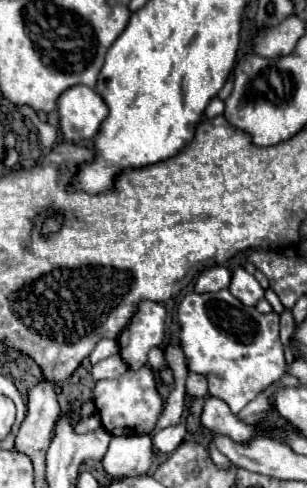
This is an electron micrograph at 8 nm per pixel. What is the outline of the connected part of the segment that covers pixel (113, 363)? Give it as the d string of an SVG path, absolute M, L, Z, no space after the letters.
M114 354L114 356L110 356L110 358L106 358L106 360L98 362L98 364L94 364L90 374L92 374L94 382L98 382L98 380L106 380L106 378L118 378L126 370L128 370L128 366L122 362L122 358L118 354Z

